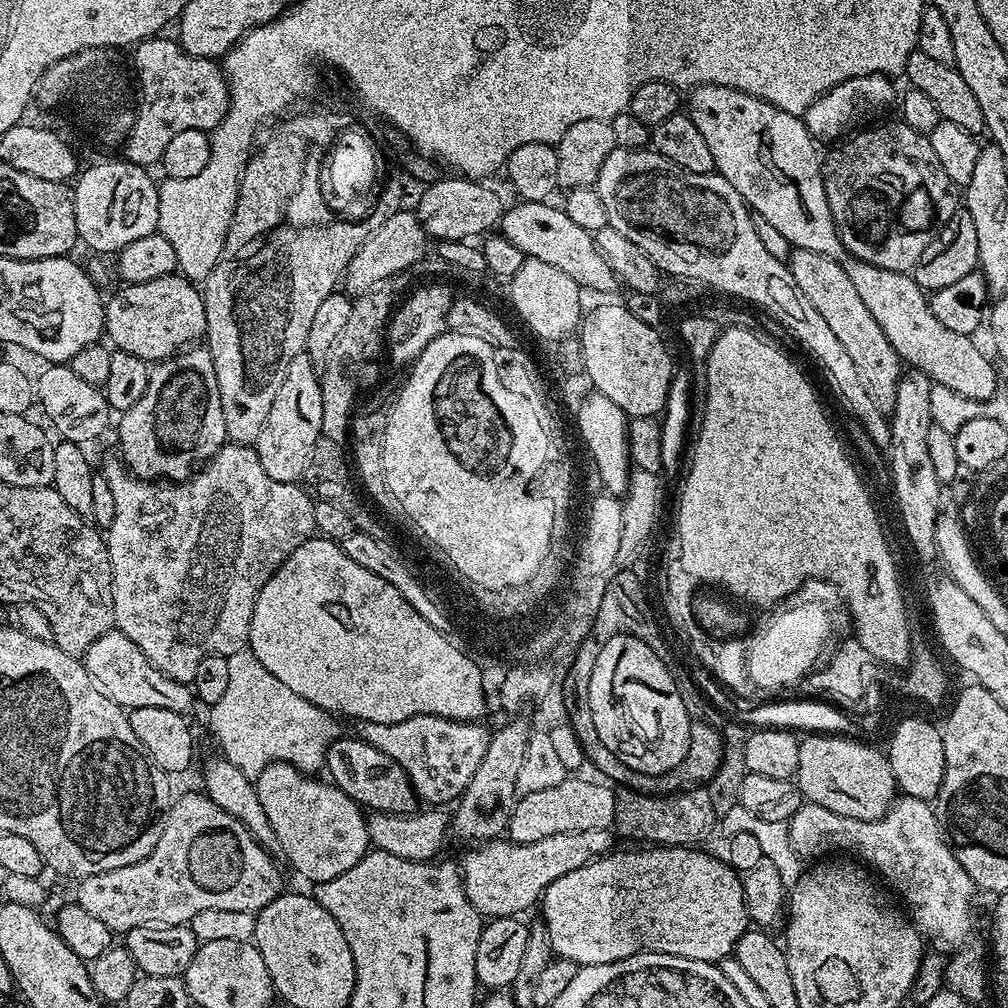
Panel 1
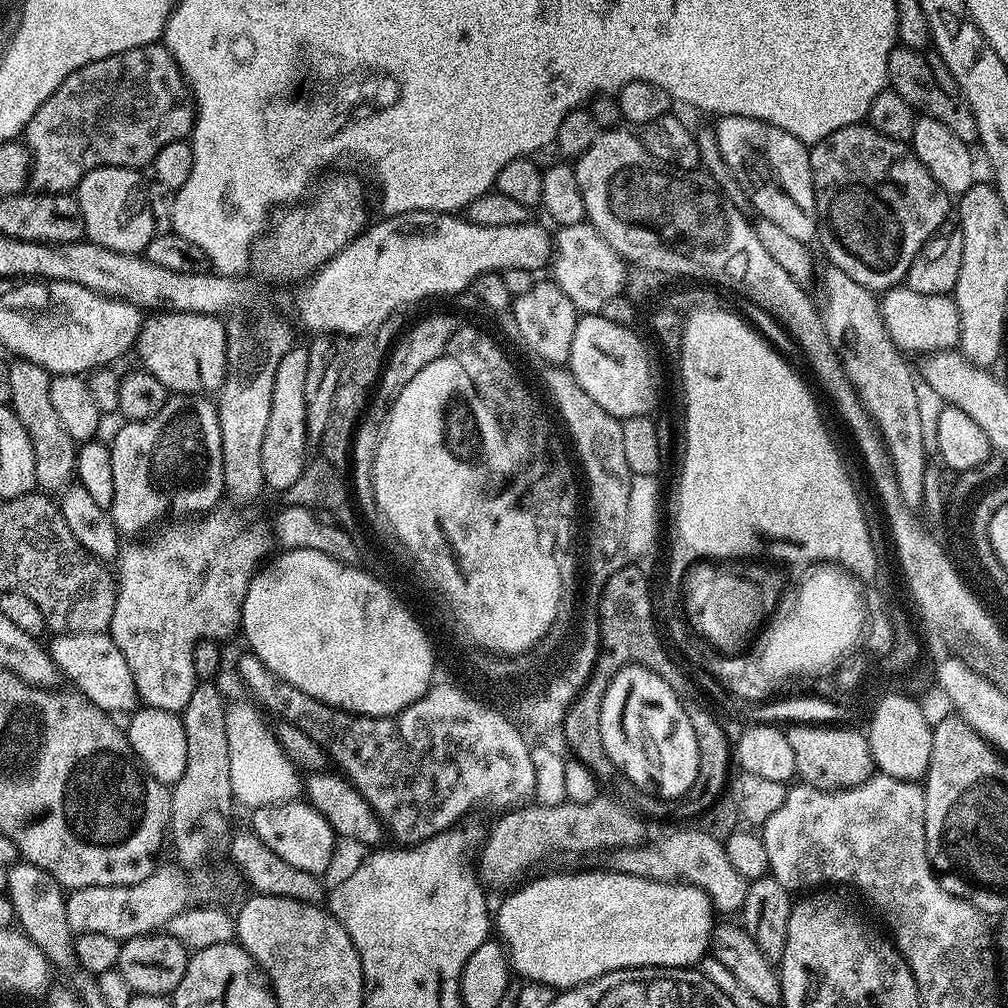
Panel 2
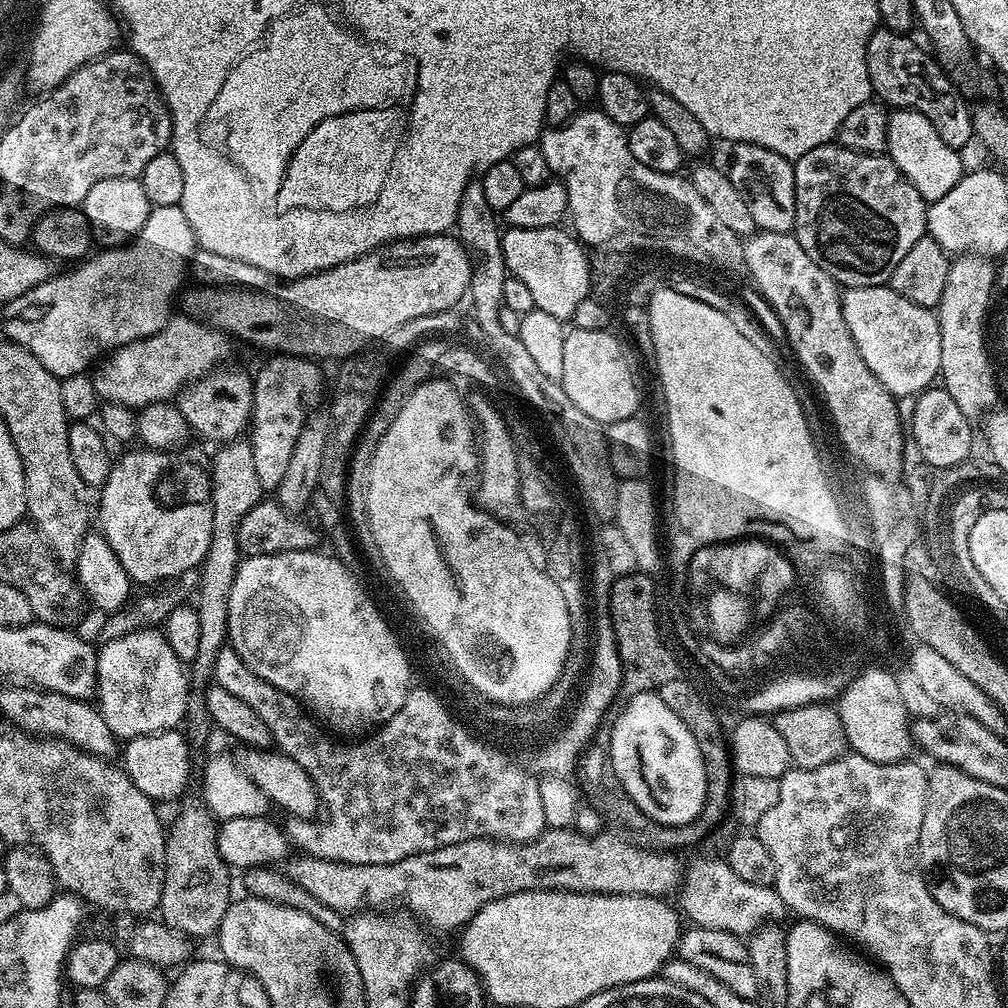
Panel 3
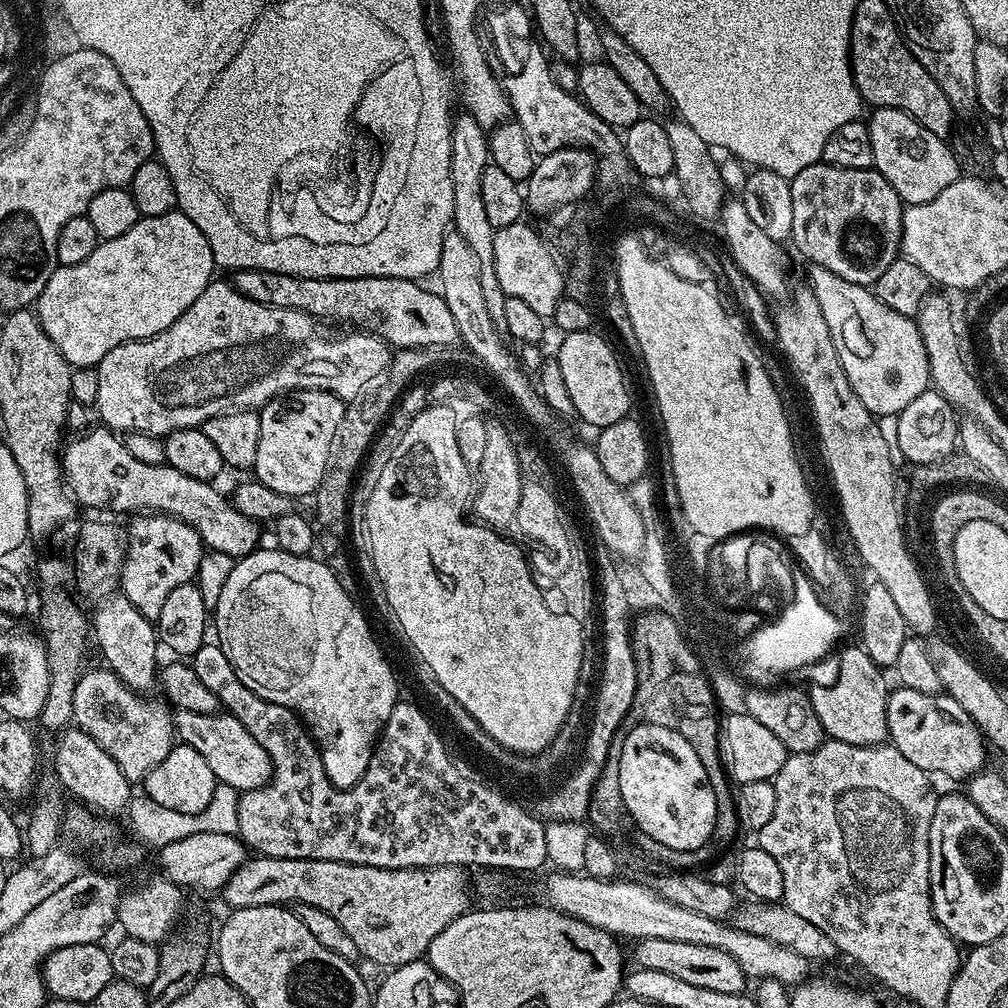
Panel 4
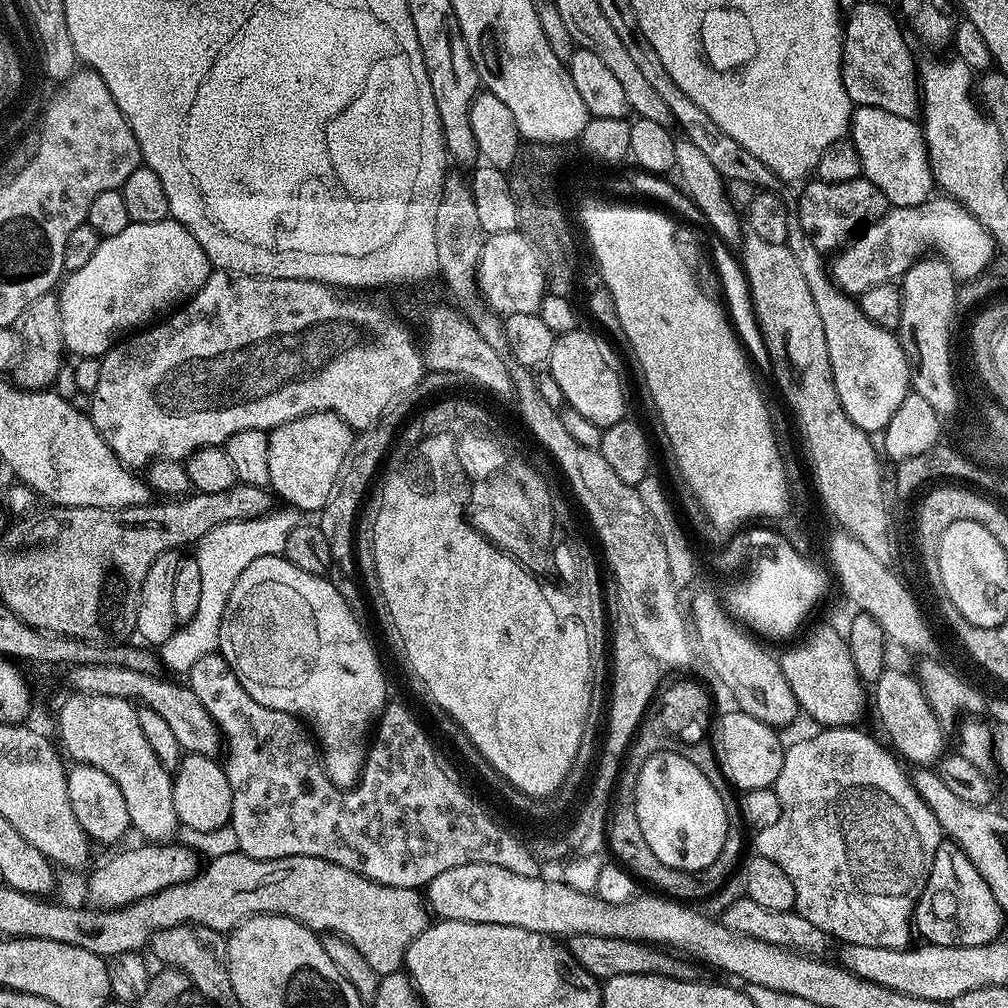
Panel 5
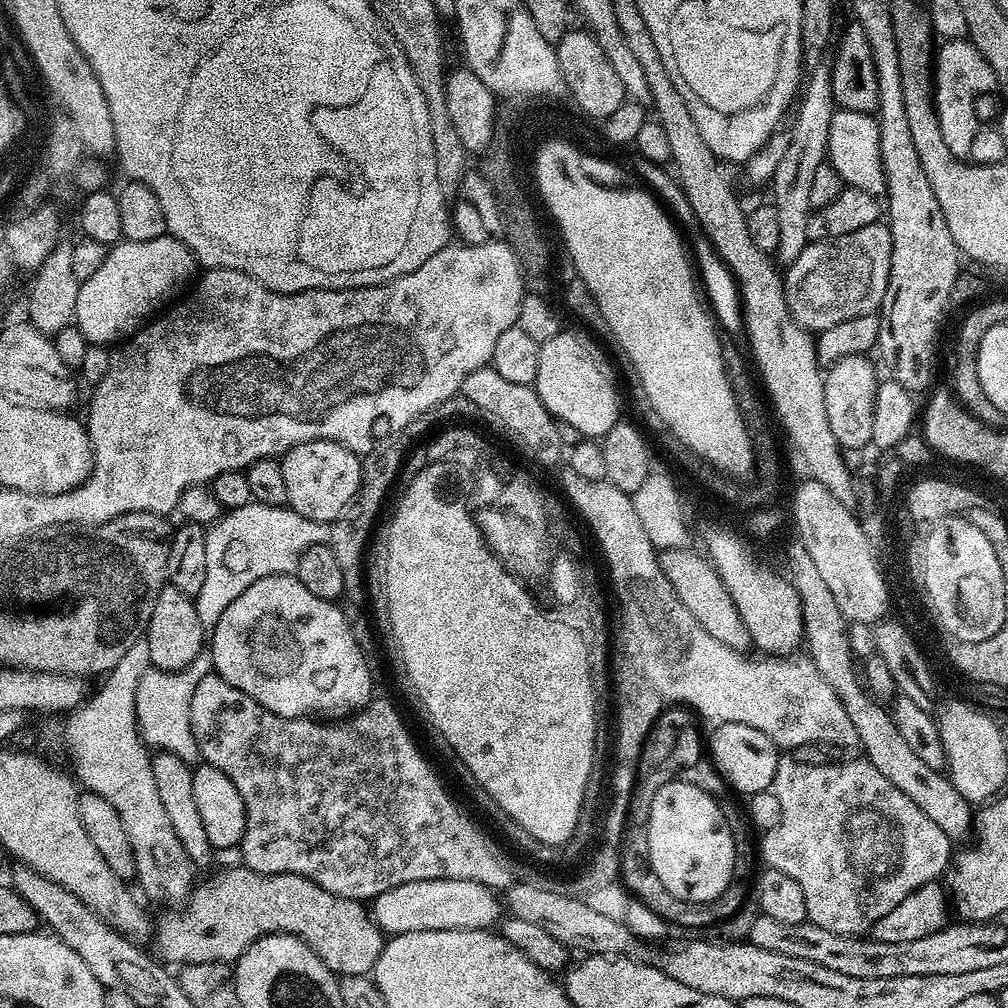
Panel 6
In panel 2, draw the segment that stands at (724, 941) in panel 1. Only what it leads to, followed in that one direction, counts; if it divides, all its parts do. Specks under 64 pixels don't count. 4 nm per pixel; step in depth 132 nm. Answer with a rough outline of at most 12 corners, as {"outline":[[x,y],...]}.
{"outline":[[615,870],[512,890],[494,932],[552,990],[690,968],[718,923],[693,884]]}

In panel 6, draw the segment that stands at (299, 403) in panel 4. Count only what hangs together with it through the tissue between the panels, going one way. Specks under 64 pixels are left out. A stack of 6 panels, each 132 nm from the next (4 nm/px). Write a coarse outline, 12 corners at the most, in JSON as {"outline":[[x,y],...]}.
{"outline":[[333,440],[280,460],[287,507],[331,525],[360,486],[357,453]]}

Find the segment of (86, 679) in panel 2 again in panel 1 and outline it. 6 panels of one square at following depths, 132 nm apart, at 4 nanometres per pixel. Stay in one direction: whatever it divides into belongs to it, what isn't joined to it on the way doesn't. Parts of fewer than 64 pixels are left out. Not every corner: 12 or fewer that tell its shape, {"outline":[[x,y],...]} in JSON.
{"outline":[[102,634],[82,662],[125,710],[188,714],[191,687],[126,634]]}

